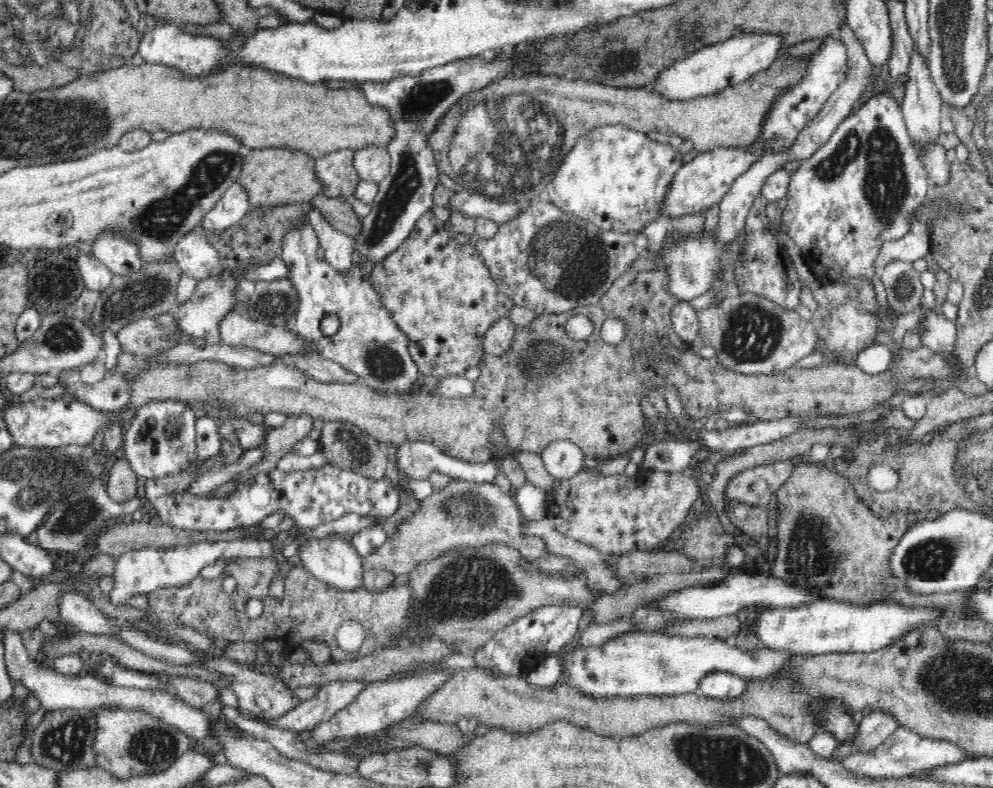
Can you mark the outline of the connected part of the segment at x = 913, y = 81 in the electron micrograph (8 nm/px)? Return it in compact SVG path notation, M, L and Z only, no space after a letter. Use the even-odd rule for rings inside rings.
M915 46L910 54L908 70L904 102L902 102L902 113L905 117L907 132L912 136L912 140L917 140L917 142L936 141L941 134L941 110L944 103L932 81L928 61L921 57Z

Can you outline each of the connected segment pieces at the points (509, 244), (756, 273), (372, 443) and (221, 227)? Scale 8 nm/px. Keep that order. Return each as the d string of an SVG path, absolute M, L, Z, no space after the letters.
M535 200L526 205L525 212L518 218L511 220L499 226L498 233L492 237L483 237L475 244L477 251L485 261L485 267L489 269L493 279L497 281L498 288L512 299L518 306L524 306L530 310L534 310L538 315L546 315L557 312L568 312L572 308L585 307L588 305L596 305L599 300L610 290L610 286L614 284L614 280L622 276L626 269L630 270L630 266L638 260L638 256L642 254L642 250L646 248L648 239L643 233L637 232L612 232L598 229L594 224L575 215L564 213L560 208L554 206L550 201Z
M761 194L753 200L752 209L746 218L745 229L748 246L744 250L744 266L736 268L733 276L737 276L742 284L736 289L736 293L754 292L773 299L777 304L785 308L797 311L800 305L800 288L802 281L796 273L794 264L783 248L775 242L773 236L759 234L763 224L766 224L766 206L769 200Z
M325 421L318 441L320 450L330 465L360 473L369 479L383 478L388 461L396 466L398 445L394 443L382 444L366 431L348 421Z
M237 182L222 193L213 208L201 221L204 234L220 234L236 225L244 216L252 211L245 189Z

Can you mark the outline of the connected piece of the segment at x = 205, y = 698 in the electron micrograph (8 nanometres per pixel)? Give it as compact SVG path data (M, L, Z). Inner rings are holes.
M172 675L169 677L169 683L184 703L196 709L207 709L217 697L217 689L208 680Z

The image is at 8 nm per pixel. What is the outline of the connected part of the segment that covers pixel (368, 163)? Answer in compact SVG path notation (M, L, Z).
M373 145L354 151L354 168L360 181L379 183L388 173L391 164L386 147Z

